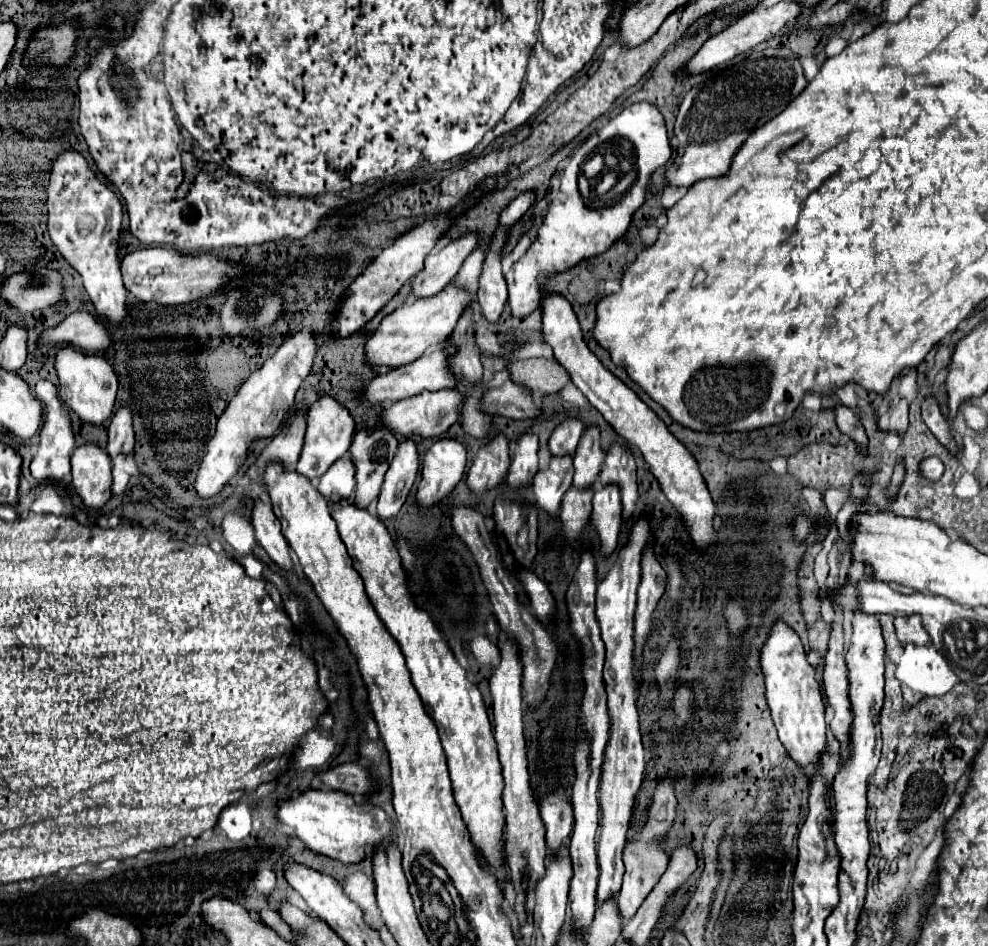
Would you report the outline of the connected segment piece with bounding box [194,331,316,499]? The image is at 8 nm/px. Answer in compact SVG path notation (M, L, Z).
M300 331L294 337L290 337L274 353L274 357L266 359L266 363L242 383L242 387L238 389L238 393L232 397L226 411L218 419L216 433L210 439L206 455L198 467L194 489L202 499L210 499L224 489L224 485L246 463L248 449L252 443L264 437L272 437L278 431L284 417L294 405L294 397L300 383L310 373L314 353L316 353L316 341L312 337L312 331Z

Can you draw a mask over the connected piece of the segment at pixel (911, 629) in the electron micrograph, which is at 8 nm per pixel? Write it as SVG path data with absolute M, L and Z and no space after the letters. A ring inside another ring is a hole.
M916 613L910 615L910 617L896 617L894 627L896 627L898 639L904 645L906 643L922 645L922 643L928 641L928 633L926 633L926 629L922 629L922 617L918 617Z

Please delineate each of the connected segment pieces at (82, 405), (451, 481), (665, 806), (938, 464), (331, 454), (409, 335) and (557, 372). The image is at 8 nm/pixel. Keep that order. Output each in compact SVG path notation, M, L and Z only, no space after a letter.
M66 347L56 353L56 371L60 379L60 399L78 415L82 423L102 425L112 415L118 391L118 379L112 367L106 363L106 359Z
M456 439L436 441L422 463L422 479L416 491L418 507L432 507L448 497L466 469L466 449Z
M664 781L656 787L654 797L652 797L652 807L648 811L648 821L644 825L644 829L632 839L630 845L626 845L624 849L624 865L626 865L626 873L624 873L624 883L622 889L616 897L616 905L618 905L618 913L622 917L622 921L628 921L630 917L634 917L634 913L638 911L638 907L642 905L642 901L646 899L646 895L652 891L652 887L658 883L658 879L662 877L662 873L666 871L668 865L668 855L660 849L660 839L668 833L668 829L674 823L674 809L676 809L676 797L674 797L674 789L670 785L670 781Z
M929 457L923 462L922 476L930 481L938 481L944 473L944 464L938 457Z
M332 397L318 399L308 411L308 429L306 429L304 449L300 453L296 471L306 479L322 477L328 471L328 467L350 449L352 437L354 437L354 419L350 417L348 409L336 403Z
M448 285L442 293L428 297L428 299L414 299L406 301L400 309L386 315L378 329L368 337L364 345L364 355L368 365L372 367L402 367L410 361L416 361L428 347L440 345L448 339L448 335L454 331L458 317L462 315L464 307L470 305L474 299L472 293Z
M550 359L510 361L506 369L510 371L514 383L520 383L532 393L542 393L542 395L562 391L562 387L570 381L562 365Z

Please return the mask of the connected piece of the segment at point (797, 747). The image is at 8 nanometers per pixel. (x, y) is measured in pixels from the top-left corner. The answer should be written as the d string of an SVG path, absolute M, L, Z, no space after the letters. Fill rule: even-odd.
M778 619L760 649L760 667L766 683L766 699L772 711L774 725L778 729L780 741L786 745L790 757L798 761L798 765L812 775L812 767L818 763L820 753L826 749L826 721L824 721L824 701L816 681L816 669L808 663L806 651L796 631Z

